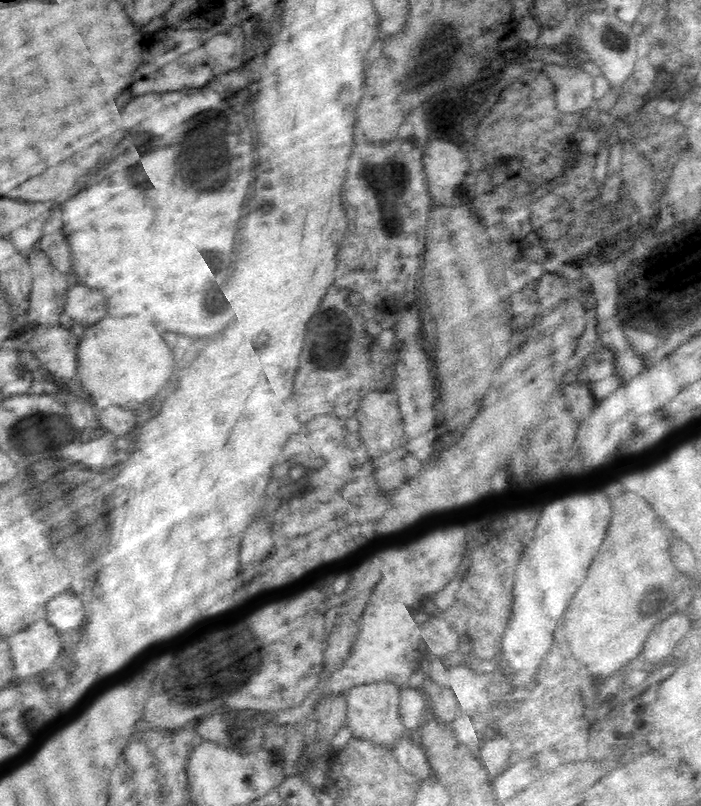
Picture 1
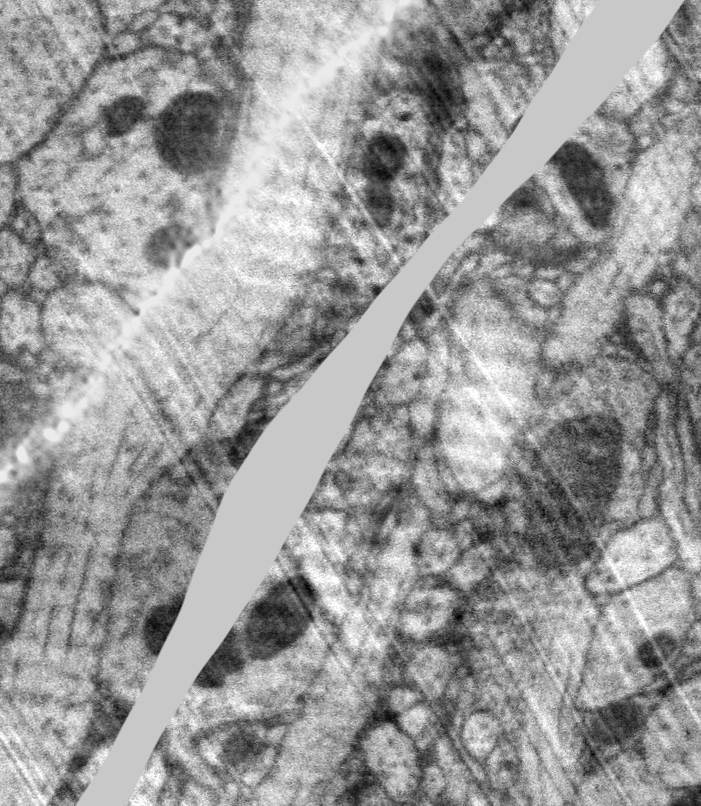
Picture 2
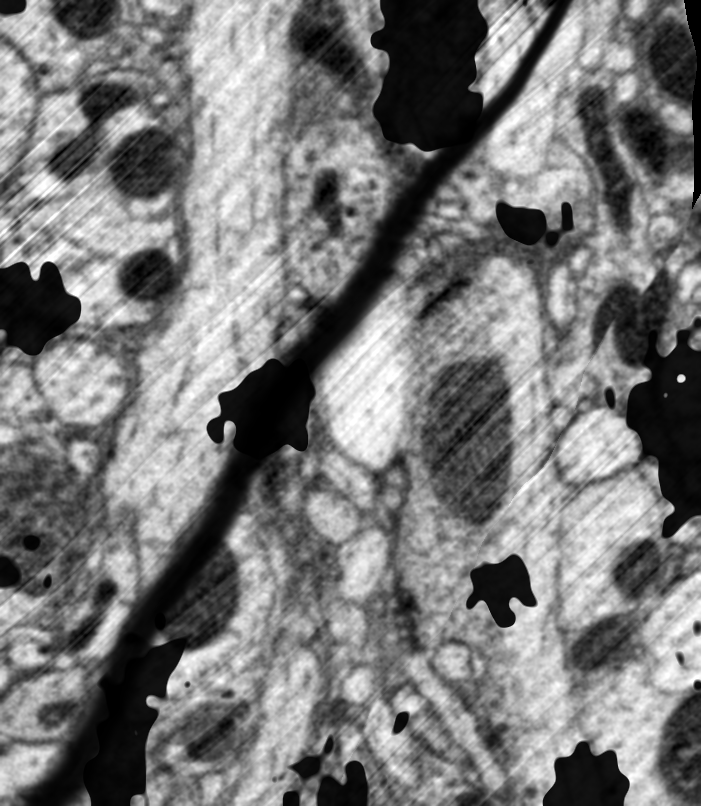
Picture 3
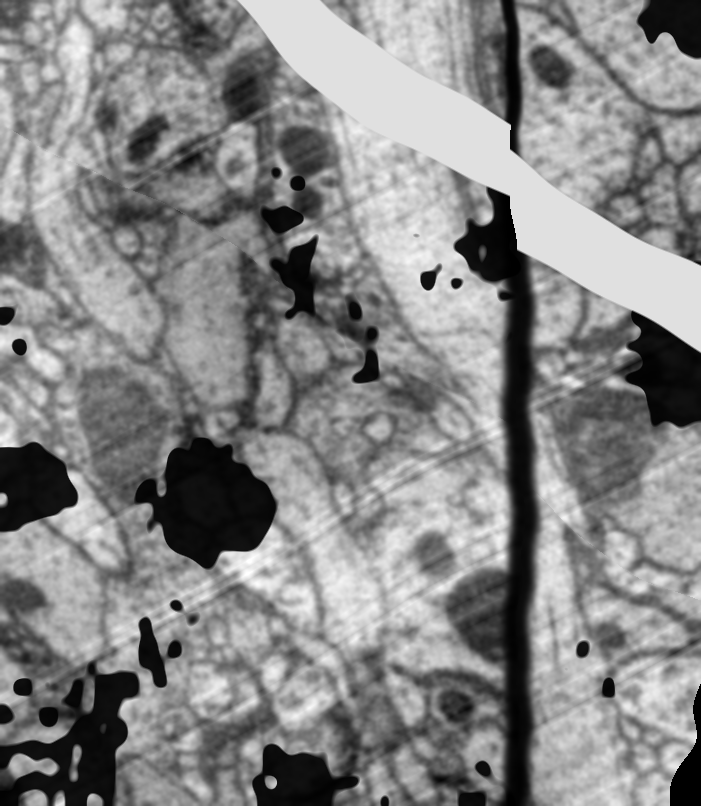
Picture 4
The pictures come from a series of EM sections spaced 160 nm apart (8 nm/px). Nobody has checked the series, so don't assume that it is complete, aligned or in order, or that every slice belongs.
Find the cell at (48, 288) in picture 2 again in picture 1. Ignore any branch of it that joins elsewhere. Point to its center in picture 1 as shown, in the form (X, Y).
(85, 307)

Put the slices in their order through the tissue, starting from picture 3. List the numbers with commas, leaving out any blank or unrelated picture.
3, 2, 4, 1

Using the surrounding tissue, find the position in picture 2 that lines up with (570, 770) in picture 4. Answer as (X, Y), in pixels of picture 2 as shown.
(17, 768)

